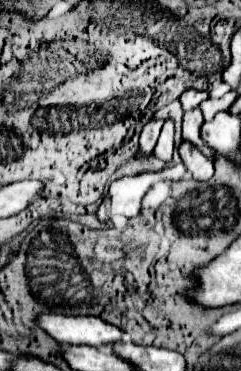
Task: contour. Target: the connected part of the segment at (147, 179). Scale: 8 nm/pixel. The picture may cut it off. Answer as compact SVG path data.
M167 166L161 172L145 172L141 176L119 178L111 182L111 188L97 210L97 218L101 222L109 222L113 216L135 218L141 210L143 196L155 182L181 180L183 172L185 172L183 166Z

